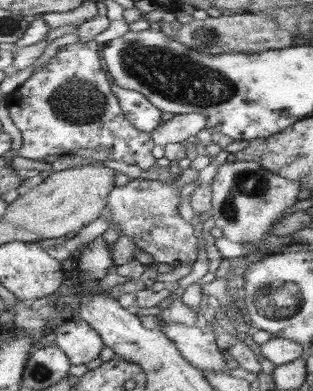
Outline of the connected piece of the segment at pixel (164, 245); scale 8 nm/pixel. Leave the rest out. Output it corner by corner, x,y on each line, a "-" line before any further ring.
133,179
125,186
116,186
110,194
108,204
111,215
99,218
90,225
81,229
74,238
66,239
64,243
50,247
47,252
53,258
64,262
81,252
102,234
112,228
113,224
119,225
120,234
130,237
137,248
148,252
156,262
176,266
192,265
198,260
198,244
201,243
199,233
199,221
184,220
180,214
180,198
182,188
176,188
172,184
160,182
160,180

